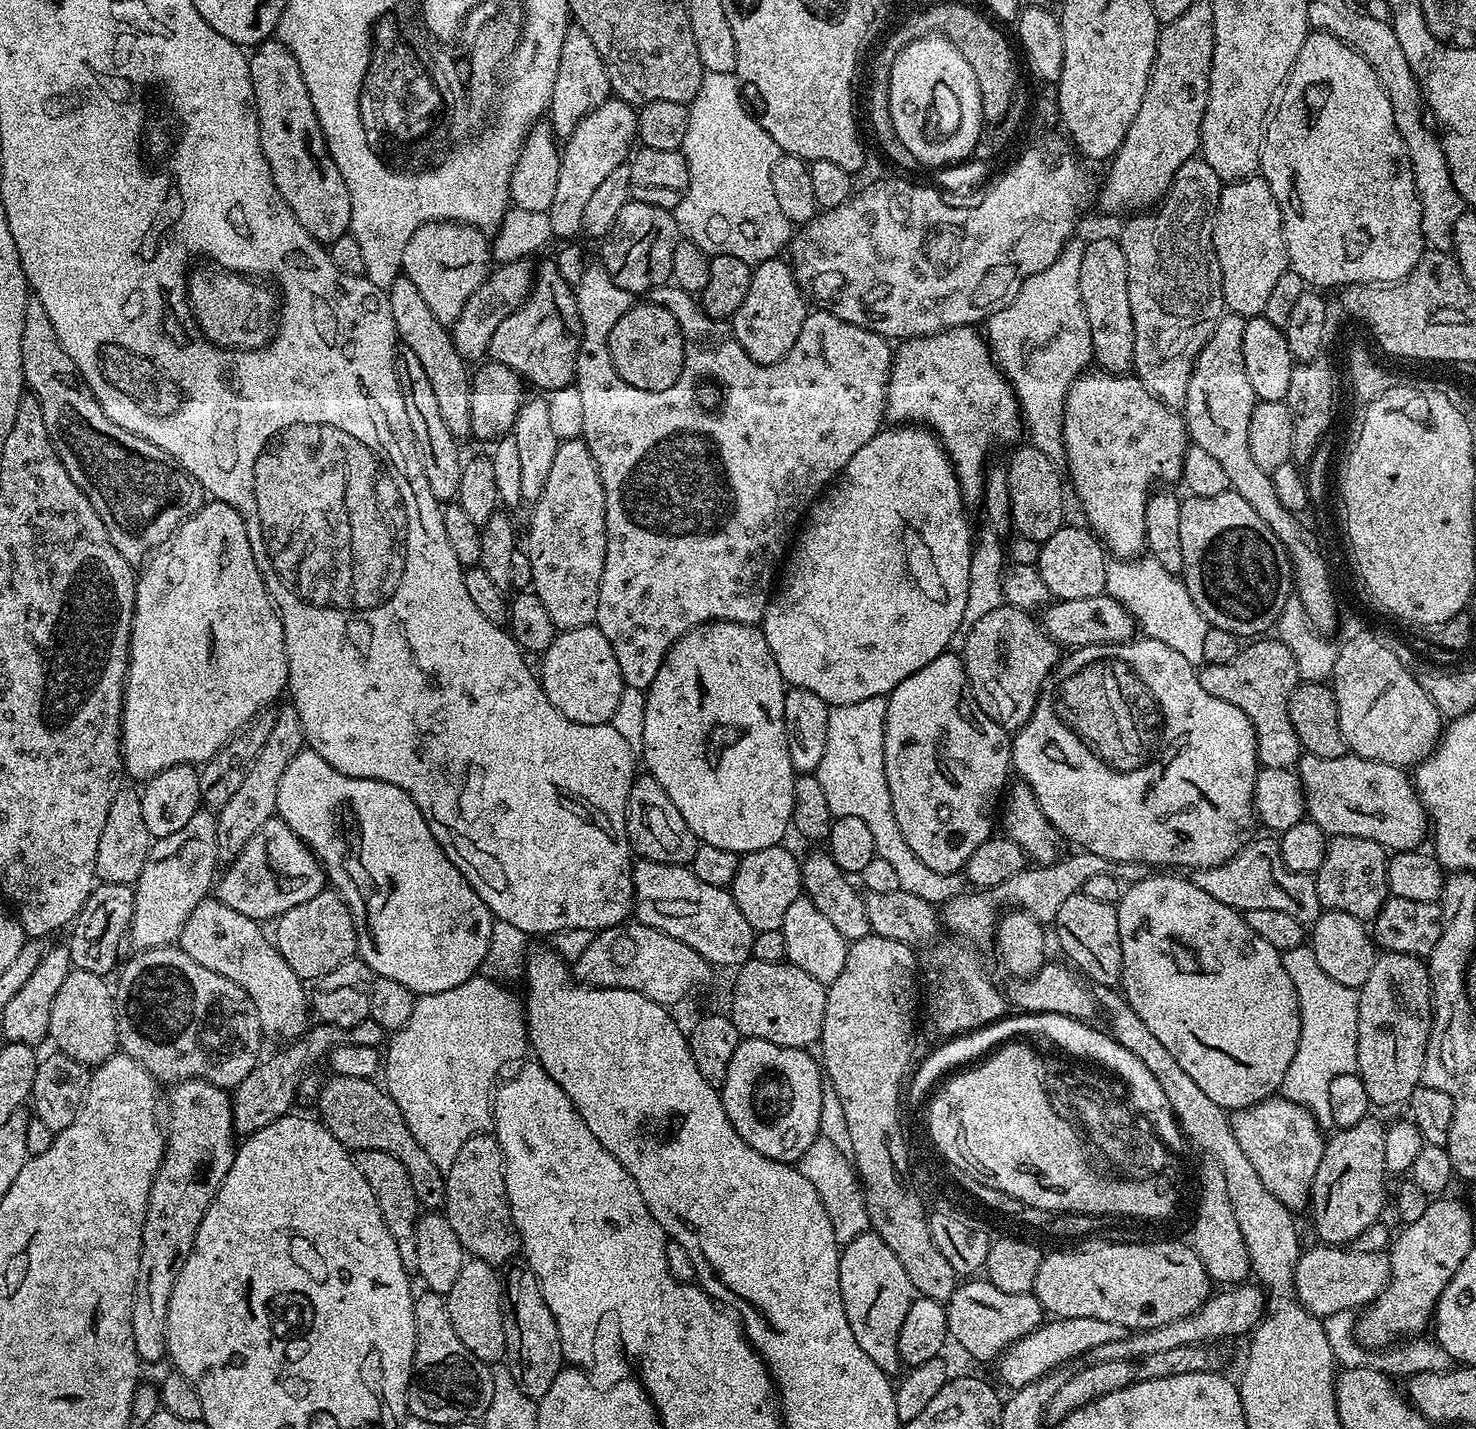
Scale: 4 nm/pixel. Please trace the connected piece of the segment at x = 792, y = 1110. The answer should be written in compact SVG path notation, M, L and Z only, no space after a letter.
M747 1038L741 1039L738 1050L734 1050L734 1058L730 1058L730 1070L722 1085L724 1109L742 1142L754 1146L754 1150L758 1150L758 1154L766 1154L766 1158L790 1165L799 1162L802 1154L806 1154L806 1150L810 1150L820 1136L823 1093L822 1068L811 1051Z

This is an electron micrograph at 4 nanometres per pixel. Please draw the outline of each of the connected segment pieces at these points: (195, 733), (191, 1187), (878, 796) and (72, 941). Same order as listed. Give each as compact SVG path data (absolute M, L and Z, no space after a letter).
M209 499L190 519L180 524L165 544L161 544L143 561L136 577L136 605L128 643L128 676L124 680L124 709L120 715L120 750L124 772L140 780L139 782L147 782L170 766L204 765L230 737L246 727L259 712L271 709L277 703L275 700L280 695L285 695L287 687L288 655L284 627L280 621L280 611L266 590L266 582L258 570L258 562L254 562L254 550L250 550L250 534L246 534L246 522L242 522L238 510L222 503L221 500Z
M193 1079L182 1080L171 1090L173 1092L168 1096L168 1104L166 1096L166 1112L168 1108L169 1114L172 1115L172 1129L170 1127L167 1129L164 1160L150 1186L146 1222L142 1226L140 1239L140 1269L136 1279L136 1300L132 1304L134 1350L145 1365L156 1364L160 1359L162 1361L165 1359L168 1351L168 1311L174 1282L186 1258L190 1258L192 1243L198 1234L198 1226L202 1222L204 1212L216 1196L216 1191L222 1186L234 1162L238 1147L238 1133L232 1126L232 1098L225 1089L212 1085L204 1079Z
M882 696L866 698L850 706L832 706L828 709L826 726L826 750L814 775L822 782L833 817L862 818L866 827L874 833L876 855L890 862L898 877L898 886L906 894L914 894L926 902L943 906L955 896L963 896L966 880L960 872L938 874L922 862L906 846L902 830L898 830L898 818L894 818L894 806L890 802L890 786L884 769L884 727L886 726L887 699Z
M100 882L92 889L90 898L86 898L80 907L80 913L72 921L67 933L66 947L70 950L73 968L81 968L103 977L107 977L108 972L117 971L122 960L120 943L125 943L128 927L132 924L133 895L133 889L126 884Z

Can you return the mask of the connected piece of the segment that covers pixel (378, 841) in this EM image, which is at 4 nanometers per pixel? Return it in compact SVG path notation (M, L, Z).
M305 750L299 752L294 758L294 762L290 762L286 766L286 774L282 778L282 782L278 782L276 807L280 810L308 808L304 812L305 829L303 828L303 831L300 832L300 837L304 844L311 845L313 843L312 836L308 832L320 836L320 841L314 844L316 858L324 866L327 883L341 896L344 904L350 910L352 921L356 927L356 950L359 959L370 966L373 974L394 978L394 982L402 982L402 986L406 986L416 996L425 996L426 994L438 994L442 990L454 990L454 986L462 986L462 982L466 982L468 977L477 975L481 971L480 963L482 965L485 963L488 947L492 941L492 925L494 923L492 911L482 902L482 898L476 893L474 886L470 886L470 882L466 882L466 878L458 870L458 866L454 866L454 862L450 862L450 858L446 858L442 846L438 846L434 834L430 834L430 826L426 822L426 818L422 818L422 810L418 810L418 806L414 806L414 802L410 798L410 794L406 794L406 790L402 790L398 786L390 786L390 782L381 780L350 778L346 774L334 770L334 766L330 766L330 762L326 762L326 758L318 758L318 754Z

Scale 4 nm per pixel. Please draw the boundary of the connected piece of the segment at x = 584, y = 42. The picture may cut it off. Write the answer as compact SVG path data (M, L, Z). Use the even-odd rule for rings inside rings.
M569 26L566 38L562 38L562 58L558 66L558 74L554 78L554 90L548 103L547 119L557 137L567 138L569 134L602 102L613 95L610 78L606 74L606 66L598 54L594 42L590 42L590 34L577 26Z

